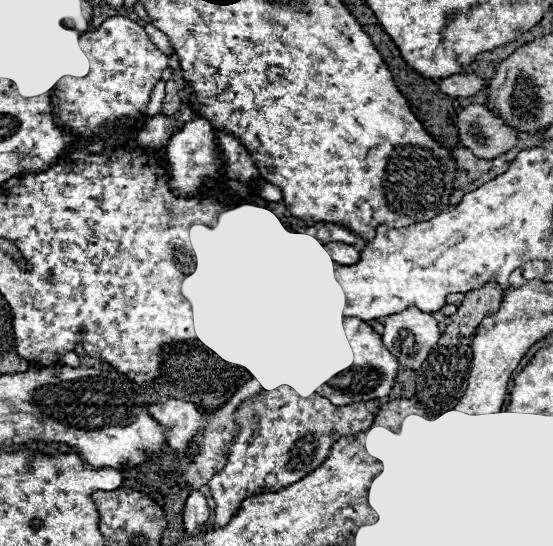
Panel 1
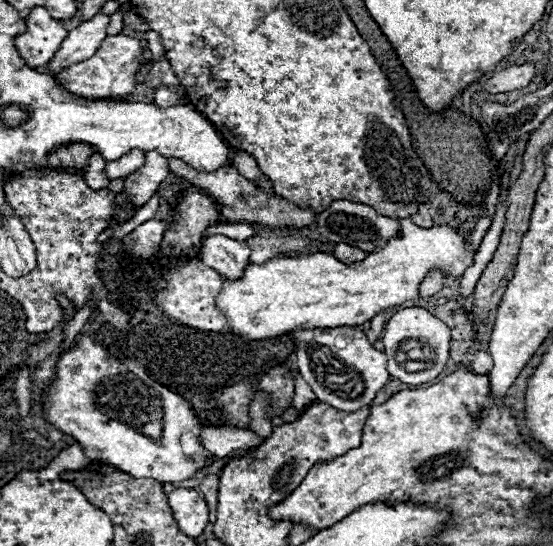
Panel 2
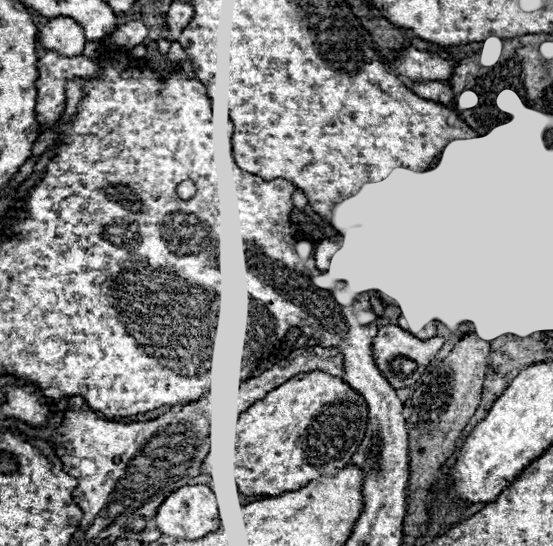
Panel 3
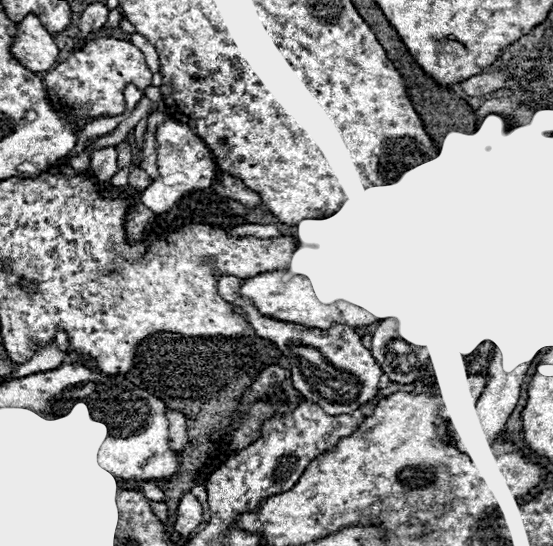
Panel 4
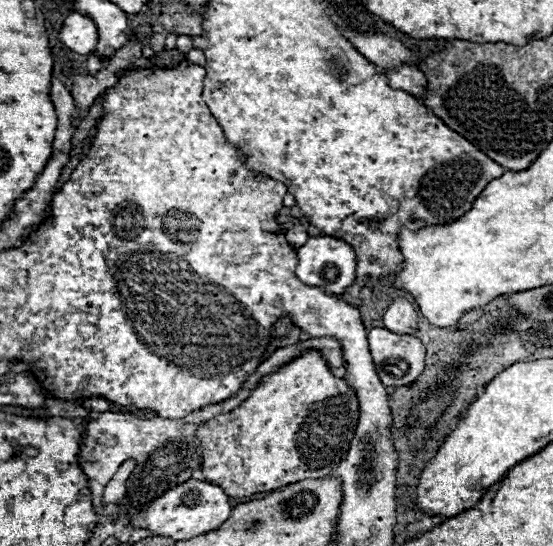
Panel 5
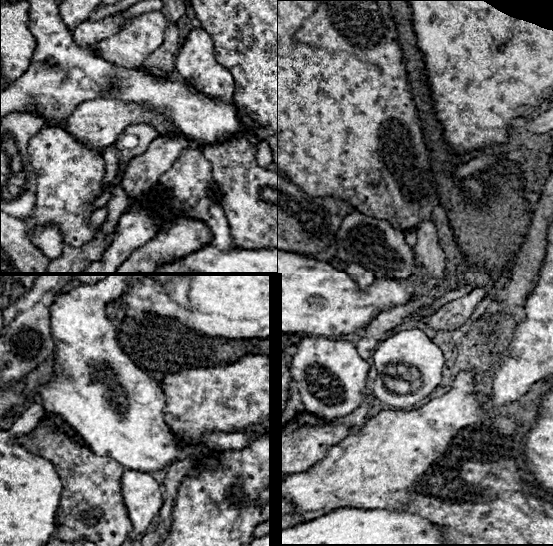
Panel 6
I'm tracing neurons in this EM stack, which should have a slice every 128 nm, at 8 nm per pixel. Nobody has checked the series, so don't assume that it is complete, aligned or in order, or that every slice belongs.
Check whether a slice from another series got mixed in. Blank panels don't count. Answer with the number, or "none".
none

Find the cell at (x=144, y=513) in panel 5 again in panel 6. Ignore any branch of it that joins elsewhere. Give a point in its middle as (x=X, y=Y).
(x=142, y=494)

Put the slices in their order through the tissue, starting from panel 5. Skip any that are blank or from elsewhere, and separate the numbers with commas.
5, 3, 1, 4, 2, 6

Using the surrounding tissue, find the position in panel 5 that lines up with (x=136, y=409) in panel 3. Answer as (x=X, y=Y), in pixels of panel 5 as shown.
(x=149, y=408)

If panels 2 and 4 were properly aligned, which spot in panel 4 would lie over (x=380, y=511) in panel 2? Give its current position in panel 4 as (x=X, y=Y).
(x=369, y=517)

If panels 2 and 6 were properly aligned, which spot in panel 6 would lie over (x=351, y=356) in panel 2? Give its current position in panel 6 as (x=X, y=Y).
(x=340, y=365)

